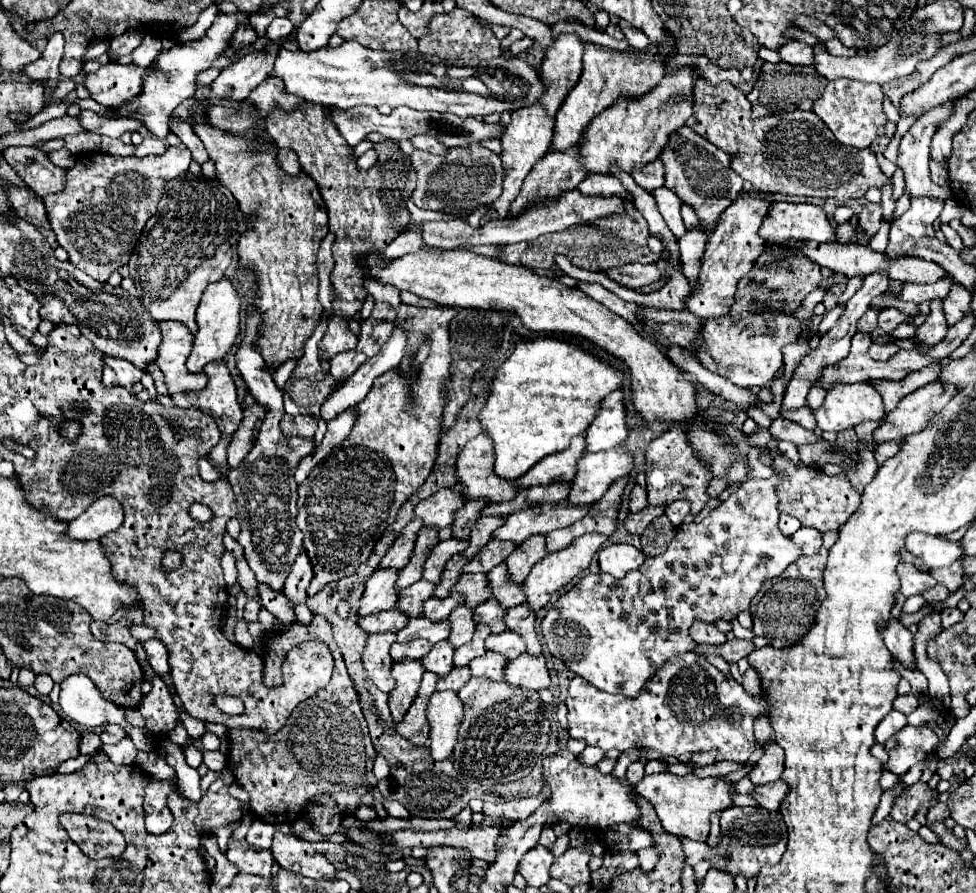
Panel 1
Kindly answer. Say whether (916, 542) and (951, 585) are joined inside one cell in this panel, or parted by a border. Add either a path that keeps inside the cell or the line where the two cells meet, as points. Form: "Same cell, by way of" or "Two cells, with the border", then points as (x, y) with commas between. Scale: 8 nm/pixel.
Two cells, with the border (929, 569), (947, 567), (949, 564), (952, 564), (957, 560), (961, 560)

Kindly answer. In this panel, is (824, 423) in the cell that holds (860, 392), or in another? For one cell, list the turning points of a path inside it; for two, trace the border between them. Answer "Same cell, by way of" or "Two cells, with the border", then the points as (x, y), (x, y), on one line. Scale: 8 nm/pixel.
Same cell, by way of (828, 426)

